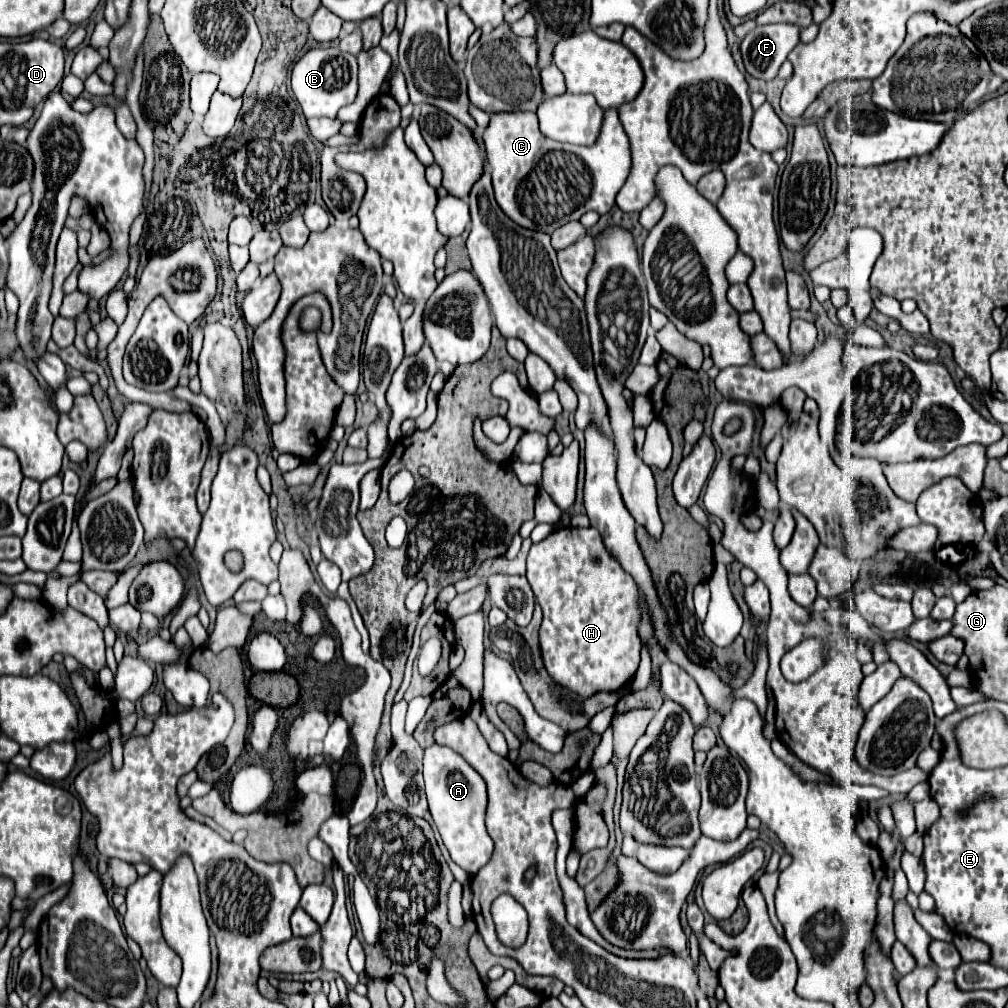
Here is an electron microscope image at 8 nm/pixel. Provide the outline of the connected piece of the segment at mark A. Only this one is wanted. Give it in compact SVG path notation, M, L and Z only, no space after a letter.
M431 745L425 749L423 757L423 777L425 793L429 799L429 811L441 833L445 847L451 853L451 859L467 871L467 881L463 885L463 911L471 915L471 879L481 867L491 859L493 841L485 827L487 813L487 785L483 777L453 749L445 745Z

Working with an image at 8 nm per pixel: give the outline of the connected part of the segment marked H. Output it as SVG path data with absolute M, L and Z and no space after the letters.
M563 527L563 529L553 531L551 535L547 535L543 541L533 543L529 557L527 557L527 581L529 581L529 585L535 593L541 609L543 609L543 623L541 623L541 629L539 629L539 641L541 641L543 663L545 663L549 675L555 679L555 683L587 697L587 695L593 695L597 691L615 691L635 675L635 671L639 667L639 649L641 649L641 643L639 643L639 619L641 619L641 615L639 615L639 589L635 587L635 581L631 579L631 575L627 575L619 567L619 563L605 551L599 531L595 531L593 527L589 527L589 529Z

